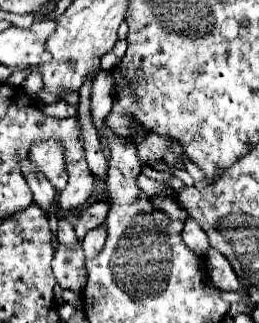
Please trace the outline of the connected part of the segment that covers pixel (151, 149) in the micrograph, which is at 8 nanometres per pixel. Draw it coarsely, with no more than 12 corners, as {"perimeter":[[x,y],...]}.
{"perimeter":[[148,133],[138,147],[140,165],[162,161],[164,147],[170,147],[178,157],[184,149],[172,145],[170,139]]}

